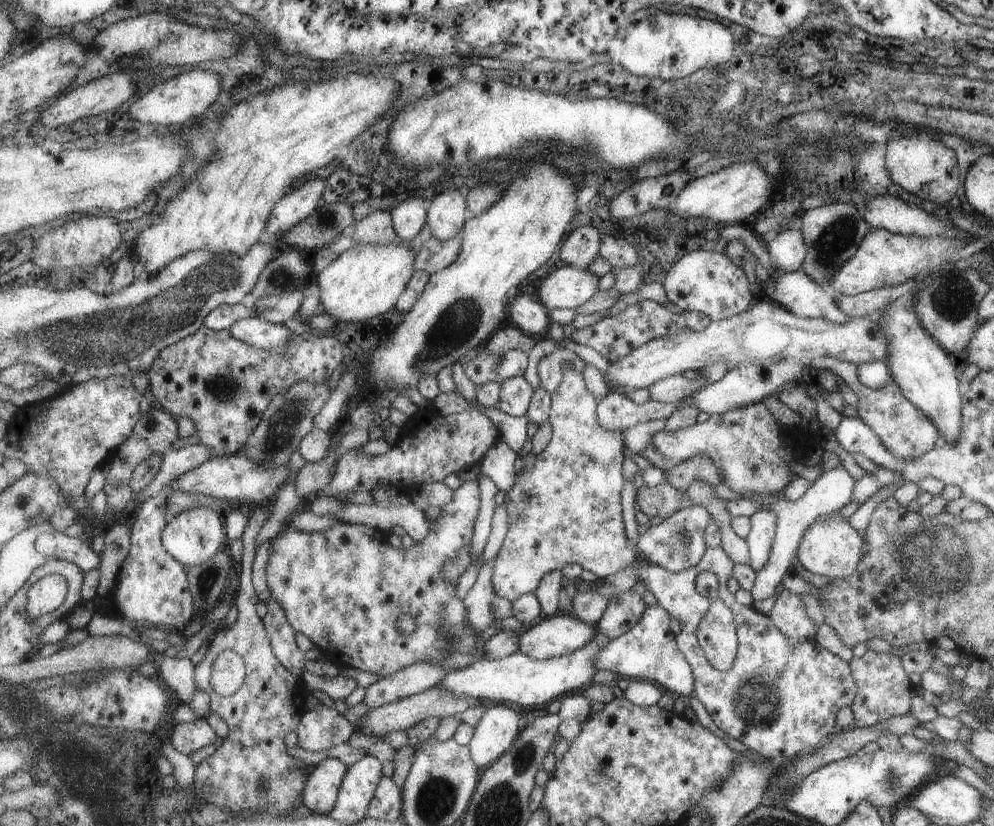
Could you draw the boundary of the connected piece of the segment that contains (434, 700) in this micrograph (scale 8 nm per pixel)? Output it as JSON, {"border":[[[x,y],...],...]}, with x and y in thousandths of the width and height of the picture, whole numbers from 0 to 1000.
{"border":[[[440,829],[428,838],[420,839],[419,841],[397,849],[393,852],[388,852],[380,858],[372,858],[371,864],[369,864],[368,869],[364,873],[364,877],[361,880],[357,880],[357,884],[367,889],[385,892],[389,886],[396,884],[410,885],[421,874],[434,868],[447,872],[449,868],[459,868],[460,866],[466,864],[466,862],[474,856],[486,854],[488,857],[492,857],[492,855],[496,855],[496,852],[500,852],[500,850],[488,849],[470,841],[459,841],[451,833]]]}

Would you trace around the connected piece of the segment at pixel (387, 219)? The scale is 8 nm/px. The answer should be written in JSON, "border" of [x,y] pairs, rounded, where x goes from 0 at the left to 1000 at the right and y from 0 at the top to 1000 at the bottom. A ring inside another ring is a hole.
{"border":[[[392,253],[376,254],[365,266],[358,268],[356,276],[354,287],[359,294],[390,297],[401,291]]]}

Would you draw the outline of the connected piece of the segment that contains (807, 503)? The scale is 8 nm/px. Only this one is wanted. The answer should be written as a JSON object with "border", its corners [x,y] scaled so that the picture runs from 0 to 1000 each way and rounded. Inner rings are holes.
{"border":[[[844,563],[830,568],[801,605],[786,604],[773,611],[766,611],[766,616],[774,616],[781,622],[781,638],[772,678],[760,692],[761,699],[755,714],[756,726],[768,726],[779,719],[780,711],[785,706],[788,696],[795,690],[794,678],[800,672],[808,643],[820,630],[821,625],[837,621],[850,613],[857,599],[857,584],[852,570]]]}

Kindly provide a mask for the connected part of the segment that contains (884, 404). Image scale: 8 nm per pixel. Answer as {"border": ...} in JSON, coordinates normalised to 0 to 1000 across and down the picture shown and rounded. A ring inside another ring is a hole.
{"border":[[[824,432],[812,441],[818,450],[828,446],[846,458],[861,479],[858,492],[861,494],[861,506],[870,512],[886,534],[888,542],[898,552],[909,556],[920,556],[937,545],[945,536],[946,525],[940,511],[932,501],[906,477],[903,467],[896,461],[884,470],[870,467],[863,458],[862,443],[838,432]]]}

